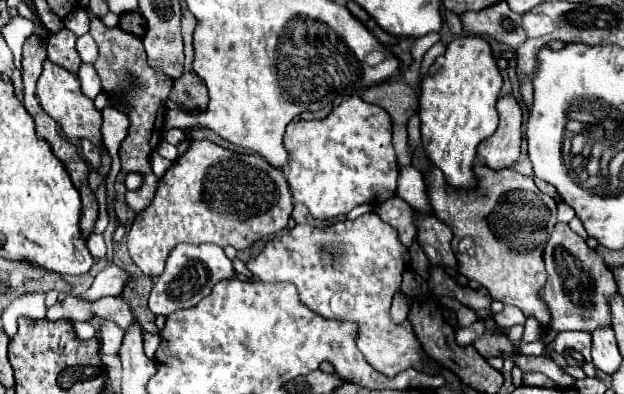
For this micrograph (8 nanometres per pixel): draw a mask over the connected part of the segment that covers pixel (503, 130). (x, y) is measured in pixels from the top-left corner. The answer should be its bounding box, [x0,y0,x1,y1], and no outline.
[479,96,523,170]

